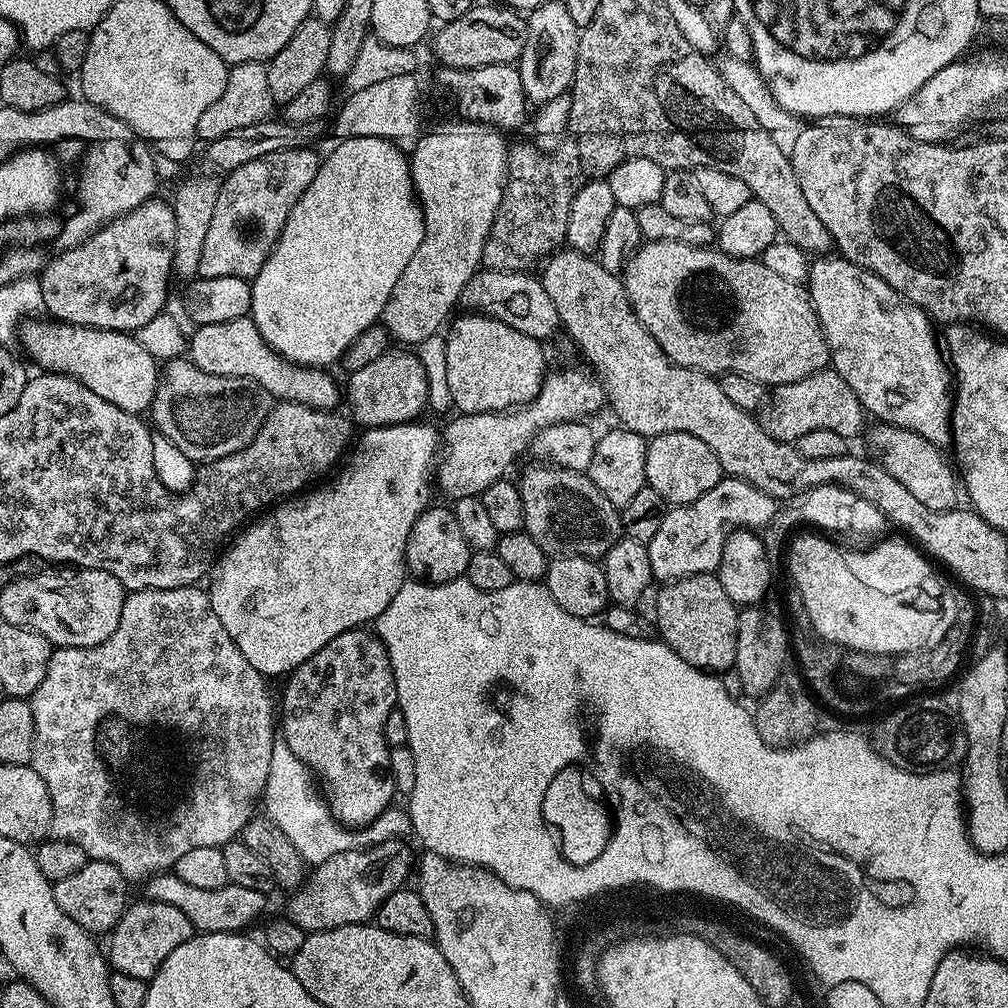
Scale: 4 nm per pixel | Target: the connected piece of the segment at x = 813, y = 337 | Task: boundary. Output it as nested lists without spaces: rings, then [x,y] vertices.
[[[649,240],[641,243],[628,259],[628,263],[622,269],[622,279],[624,289],[628,295],[628,304],[634,310],[638,322],[658,342],[658,346],[676,364],[681,364],[687,368],[699,368],[701,372],[709,374],[723,374],[726,372],[737,372],[746,374],[754,378],[759,384],[765,386],[775,386],[786,382],[798,382],[810,374],[827,368],[830,364],[828,355],[828,343],[824,341],[824,331],[818,322],[818,314],[814,310],[812,300],[808,296],[808,289],[799,280],[782,278],[774,274],[774,270],[769,270],[760,258],[737,258],[727,256],[716,246],[705,246],[703,244],[687,244],[686,242],[674,242],[673,240]]]

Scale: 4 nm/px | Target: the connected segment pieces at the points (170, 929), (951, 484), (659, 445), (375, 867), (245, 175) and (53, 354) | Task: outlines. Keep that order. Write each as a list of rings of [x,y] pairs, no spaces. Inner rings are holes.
[[[143,899],[142,904],[129,903],[120,921],[112,929],[107,937],[106,959],[112,972],[128,974],[130,978],[148,982],[155,976],[156,971],[186,942],[194,935],[194,929],[190,918],[178,910],[178,906],[166,906],[166,902],[154,902],[150,899]]]
[[[876,422],[873,425],[866,432],[868,444],[872,447],[871,455],[890,475],[898,478],[898,482],[902,482],[902,486],[906,486],[906,490],[910,490],[910,494],[914,494],[914,498],[918,498],[918,502],[930,510],[947,512],[948,509],[957,507],[958,476],[954,468],[952,473],[947,458],[940,453],[943,451],[937,445],[897,424]]]
[[[663,432],[648,440],[644,479],[647,487],[658,490],[665,502],[679,506],[702,498],[706,490],[714,490],[722,479],[722,469],[718,458],[714,458],[714,450],[710,450],[702,438],[685,432]]]
[[[400,840],[377,844],[375,848],[344,852],[332,860],[324,860],[299,888],[291,893],[287,919],[305,933],[321,932],[338,926],[366,924],[375,917],[380,903],[405,883],[414,856]]]
[[[311,147],[278,150],[274,154],[266,154],[262,158],[254,158],[246,162],[246,166],[238,166],[233,172],[223,177],[218,194],[218,203],[214,205],[214,218],[210,218],[210,230],[206,233],[206,242],[202,245],[202,260],[199,275],[204,278],[219,276],[243,276],[251,278],[262,270],[272,247],[286,226],[286,218],[290,218],[290,210],[302,198],[306,186],[314,182],[314,174],[318,174],[322,156]]]
[[[28,318],[18,328],[18,343],[28,351],[28,356],[37,364],[37,369],[44,372],[56,372],[59,376],[73,376],[80,380],[86,390],[94,390],[98,398],[106,398],[114,406],[127,412],[144,414],[151,409],[152,399],[156,393],[158,379],[158,360],[150,355],[139,342],[135,335],[126,332],[115,332],[105,328],[87,328],[77,324],[61,324],[51,319]]]

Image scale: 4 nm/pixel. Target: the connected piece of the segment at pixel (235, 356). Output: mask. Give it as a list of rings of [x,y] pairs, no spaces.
[[[248,316],[230,322],[201,324],[190,336],[190,359],[206,374],[246,376],[262,386],[277,401],[292,400],[295,404],[309,404],[311,408],[332,410],[342,400],[342,388],[336,385],[331,371],[322,368],[303,368],[284,360],[258,334],[256,324]]]

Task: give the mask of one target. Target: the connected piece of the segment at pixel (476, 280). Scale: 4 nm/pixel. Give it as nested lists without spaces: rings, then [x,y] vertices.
[[[481,267],[474,273],[470,282],[462,286],[459,307],[471,310],[476,314],[491,316],[498,322],[506,322],[514,330],[526,334],[530,338],[541,342],[547,341],[547,336],[552,336],[561,327],[558,310],[554,310],[554,302],[550,302],[550,294],[540,285],[535,275],[523,272],[503,272],[493,268]]]

